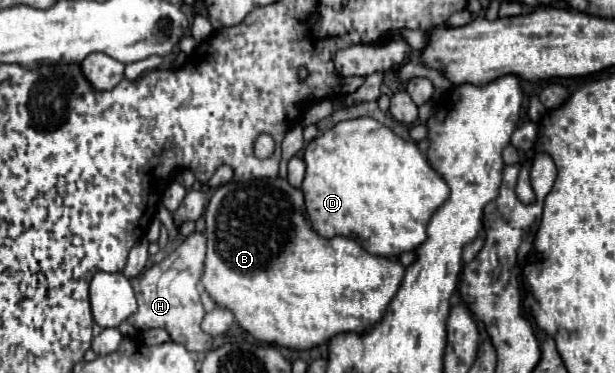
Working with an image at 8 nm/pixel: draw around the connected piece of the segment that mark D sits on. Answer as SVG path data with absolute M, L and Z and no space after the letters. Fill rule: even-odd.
M356 118L338 122L308 142L304 150L306 176L302 192L312 228L324 236L352 236L368 254L392 258L402 252L416 250L426 240L426 224L434 210L450 196L448 184L430 168L422 152L412 140L396 136L388 126L374 118Z

